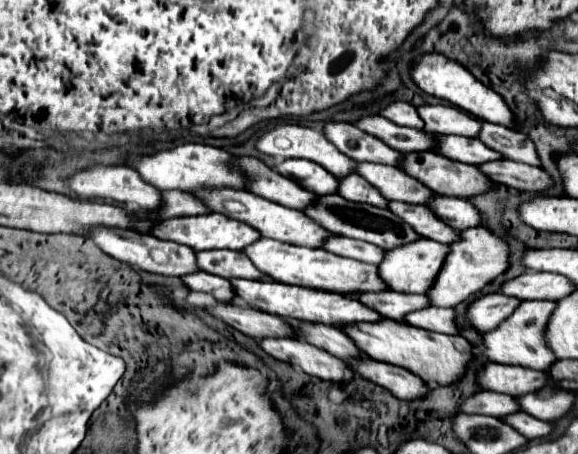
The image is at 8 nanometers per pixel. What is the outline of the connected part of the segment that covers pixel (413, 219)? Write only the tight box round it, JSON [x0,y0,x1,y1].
[390,201,456,243]

